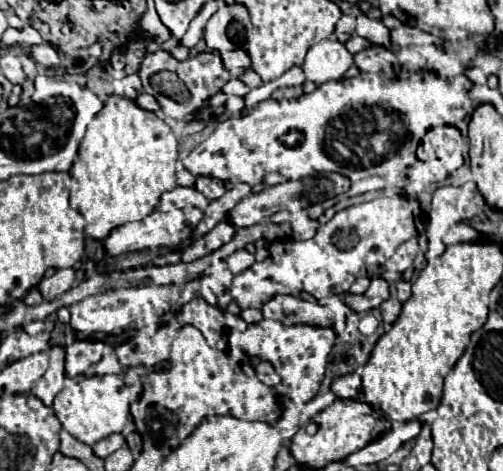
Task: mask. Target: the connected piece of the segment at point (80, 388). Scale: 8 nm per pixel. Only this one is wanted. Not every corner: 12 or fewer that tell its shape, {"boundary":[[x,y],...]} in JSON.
{"boundary":[[119,375],[71,379],[53,413],[81,443],[121,433],[133,397]]}

